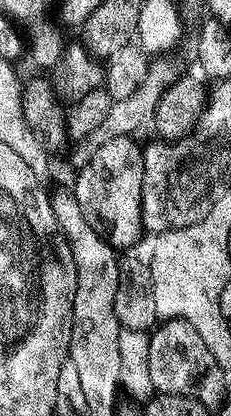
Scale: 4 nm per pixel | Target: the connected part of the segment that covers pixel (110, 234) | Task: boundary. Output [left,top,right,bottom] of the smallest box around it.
[71,137,143,246]

